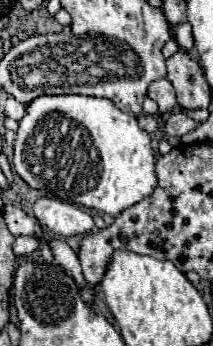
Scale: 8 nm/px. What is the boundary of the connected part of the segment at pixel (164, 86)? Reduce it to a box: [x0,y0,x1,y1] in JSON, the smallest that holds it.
[149,78,177,112]

